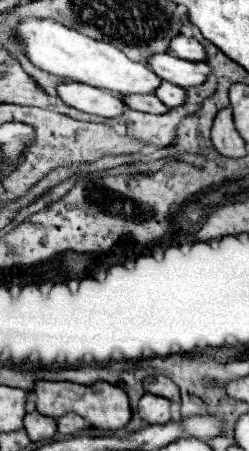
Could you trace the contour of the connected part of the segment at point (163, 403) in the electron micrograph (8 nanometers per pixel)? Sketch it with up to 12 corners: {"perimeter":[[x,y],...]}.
{"perimeter":[[147,392],[139,416],[147,424],[167,424],[171,402]]}

